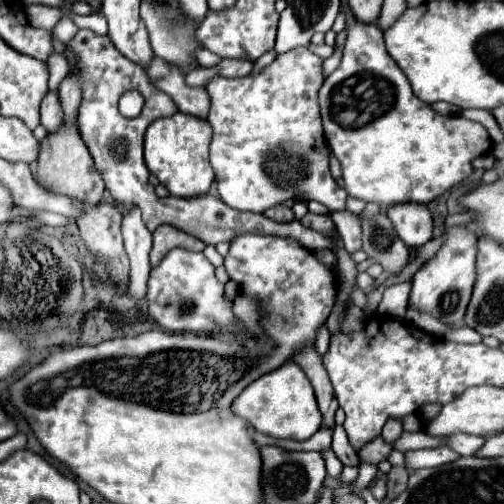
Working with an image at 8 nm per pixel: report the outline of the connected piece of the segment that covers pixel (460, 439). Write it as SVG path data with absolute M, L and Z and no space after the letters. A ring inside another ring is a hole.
M458 433L448 439L448 447L460 455L476 455L484 443L486 443L484 437L474 437L474 435L466 435L466 433Z

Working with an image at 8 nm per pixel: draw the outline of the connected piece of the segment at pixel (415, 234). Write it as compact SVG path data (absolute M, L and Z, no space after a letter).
M402 203L388 209L388 217L398 237L412 247L424 245L432 239L432 215L426 205Z

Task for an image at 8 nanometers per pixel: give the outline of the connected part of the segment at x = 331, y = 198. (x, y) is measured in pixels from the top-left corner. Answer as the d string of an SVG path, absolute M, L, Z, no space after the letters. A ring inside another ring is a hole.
M296 47L296 49L290 49L288 53L282 53L274 59L272 65L264 67L260 73L256 75L246 75L246 77L238 77L238 79L228 79L228 77L214 77L208 85L206 85L206 91L210 95L210 115L208 115L208 123L212 125L212 143L210 143L210 163L212 163L212 169L216 173L216 185L218 185L218 193L220 193L220 199L232 207L232 209L240 209L240 211L254 211L254 213L262 213L266 211L268 207L274 207L278 203L284 203L288 199L296 199L296 201L310 201L310 199L316 199L318 203L326 205L330 211L344 211L346 209L346 191L340 189L336 185L336 181L332 179L330 175L330 169L328 169L328 153L326 149L318 149L320 143L324 141L324 133L322 133L322 123L320 123L320 111L318 111L318 89L322 87L322 59L316 57L314 53L310 53L306 47Z

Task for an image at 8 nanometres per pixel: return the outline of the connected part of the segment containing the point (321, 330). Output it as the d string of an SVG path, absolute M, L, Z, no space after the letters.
M322 323L322 325L318 327L318 331L316 331L316 349L318 349L320 353L324 353L324 351L328 349L328 341L330 341L330 331L328 331L328 325Z

